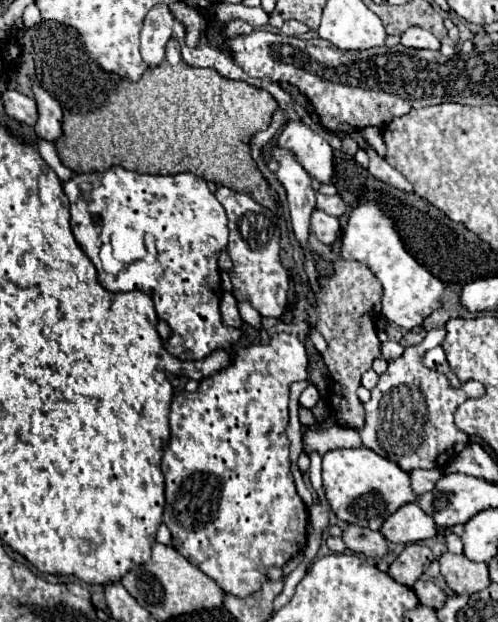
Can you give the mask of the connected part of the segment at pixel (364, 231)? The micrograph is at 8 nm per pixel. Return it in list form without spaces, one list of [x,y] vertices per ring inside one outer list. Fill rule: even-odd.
[[[317,193],[317,209],[341,217],[343,211],[349,213],[349,221],[343,235],[341,245],[341,257],[343,259],[355,259],[361,265],[369,267],[371,273],[381,281],[383,297],[381,297],[381,315],[389,319],[391,323],[413,329],[423,323],[425,317],[429,317],[437,307],[443,293],[443,283],[433,277],[423,265],[419,265],[403,247],[403,241],[395,229],[393,217],[375,201],[365,201],[359,205],[349,207],[339,195],[321,195]]]

